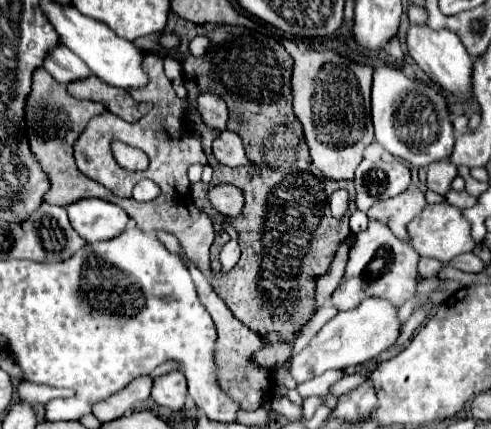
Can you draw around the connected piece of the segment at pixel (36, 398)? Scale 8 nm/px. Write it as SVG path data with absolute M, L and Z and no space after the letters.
M21 381L19 385L19 397L23 401L29 401L31 405L45 405L47 401L55 397L73 397L73 389L55 389L55 387L45 387L29 381Z

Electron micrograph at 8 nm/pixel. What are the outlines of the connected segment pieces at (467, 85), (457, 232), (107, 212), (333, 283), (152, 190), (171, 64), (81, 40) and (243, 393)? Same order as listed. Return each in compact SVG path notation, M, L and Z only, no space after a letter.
M409 25L407 29L407 51L413 61L429 75L433 83L441 89L455 93L459 97L471 97L471 71L473 61L465 51L461 39L451 29L431 29L429 25Z
M447 201L443 203L433 203L427 205L409 225L409 241L411 247L421 255L421 257L431 257L437 259L441 263L449 263L453 257L473 251L475 249L475 241L471 237L471 229L469 229L469 221L465 221L463 211L455 205L449 205Z
M81 199L67 207L69 221L73 229L87 241L97 243L105 239L113 239L127 229L129 215L103 199Z
M345 239L339 249L337 255L331 263L331 269L317 281L317 307L323 307L325 299L329 299L329 295L335 291L335 287L339 285L345 265L347 265L347 255L349 255L349 239Z
M147 179L139 181L133 189L133 199L137 199L137 201L151 201L159 195L161 195L161 189L153 181L147 181Z
M165 59L165 75L173 81L173 79L179 79L183 77L183 69L181 69L181 63L175 61L175 59Z
M41 1L41 9L47 15L47 19L53 23L55 31L59 33L61 43L65 43L77 57L81 57L87 63L87 67L93 71L93 75L99 77L103 83L125 91L143 89L149 83L149 75L143 71L145 53L139 51L131 41L115 35L105 23L81 15L75 7L63 7L53 1Z
M187 263L187 267L189 267L191 277L195 281L199 299L205 305L205 309L209 311L209 315L213 317L217 333L219 333L219 339L217 339L217 375L219 375L219 383L227 389L227 393L235 401L239 401L241 409L255 411L255 409L261 407L265 397L271 395L271 387L273 387L271 369L261 369L261 365L257 365L253 361L253 353L257 353L257 349L261 349L261 337L257 337L257 333L249 331L237 317L233 317L229 307L221 301L221 297L213 291L209 281L203 277L203 273L193 263Z

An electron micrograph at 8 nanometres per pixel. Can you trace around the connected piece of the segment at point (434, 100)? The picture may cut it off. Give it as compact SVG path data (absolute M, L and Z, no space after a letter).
M393 63L375 67L371 87L371 113L375 125L375 141L379 141L391 155L415 167L427 167L433 161L451 157L455 141L445 95L423 81L407 77L401 67Z

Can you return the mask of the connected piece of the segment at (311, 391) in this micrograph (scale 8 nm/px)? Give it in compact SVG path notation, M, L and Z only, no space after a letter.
M325 371L323 375L309 379L305 383L298 384L296 390L303 399L307 397L319 397L321 403L329 409L337 407L337 397L331 395L331 387L343 377L343 371Z

